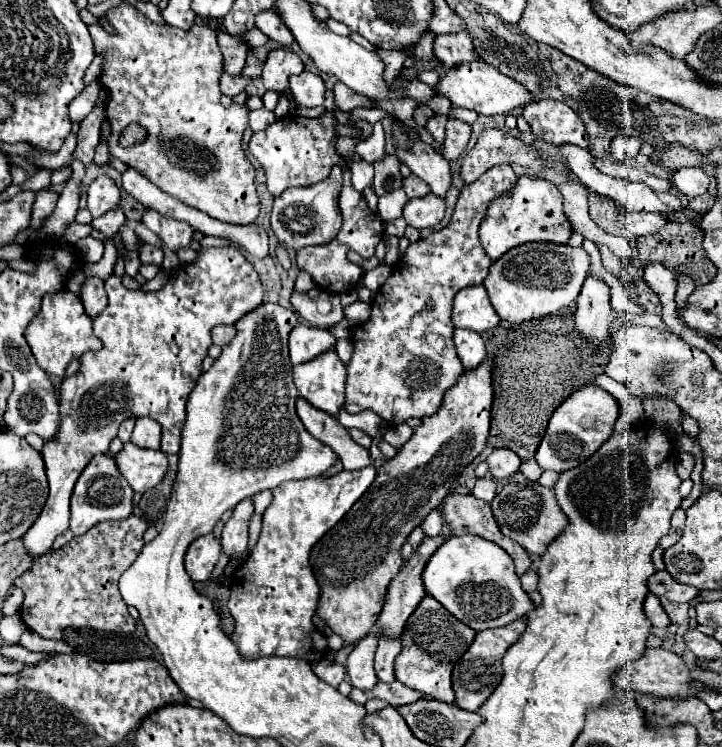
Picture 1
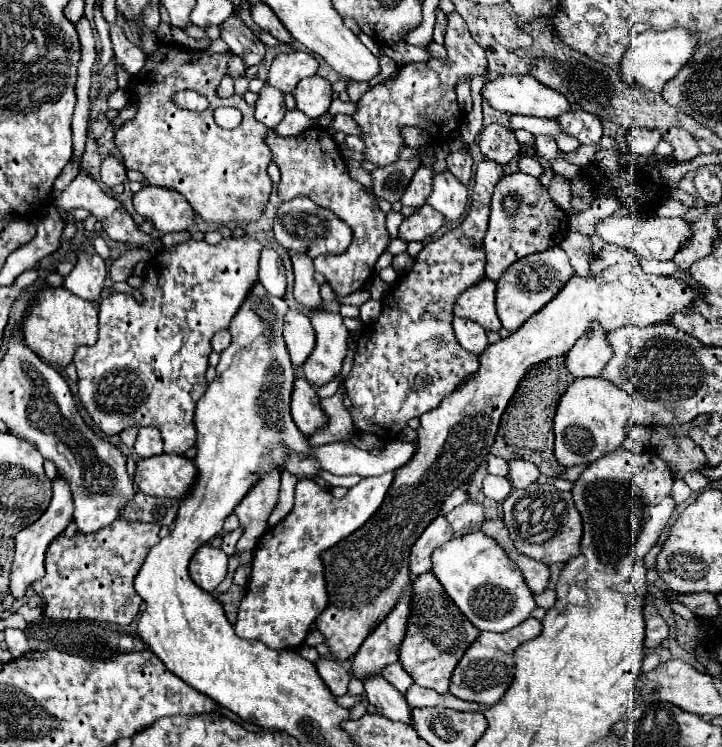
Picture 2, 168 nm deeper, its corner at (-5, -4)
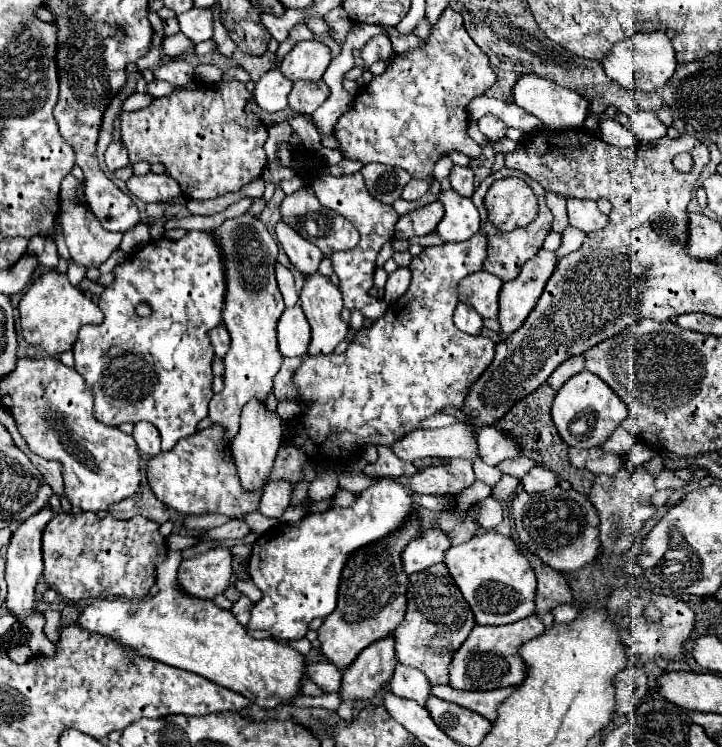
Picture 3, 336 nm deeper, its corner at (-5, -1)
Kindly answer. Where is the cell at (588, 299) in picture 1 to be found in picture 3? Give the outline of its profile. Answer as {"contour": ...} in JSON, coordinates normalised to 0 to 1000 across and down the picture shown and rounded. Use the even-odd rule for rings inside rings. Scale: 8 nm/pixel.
{"contour":[[[807,475],[805,478],[791,478],[791,481],[785,481],[783,486],[777,486],[766,499],[763,499],[763,505],[758,507],[758,515],[763,518],[763,521],[777,521],[777,515],[785,510],[785,507],[791,507],[796,499],[805,499],[810,494],[810,481],[807,481]]]}

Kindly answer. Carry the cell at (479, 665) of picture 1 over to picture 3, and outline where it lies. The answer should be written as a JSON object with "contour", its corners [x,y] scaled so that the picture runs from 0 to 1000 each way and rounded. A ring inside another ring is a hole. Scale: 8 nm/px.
{"contour":[[[735,823],[719,834],[697,837],[697,839],[669,839],[658,837],[652,850],[644,855],[644,861],[636,866],[625,885],[625,920],[630,922],[691,922],[691,920],[705,920],[716,917],[727,909],[730,890],[722,885],[719,866],[727,858],[735,858],[747,853],[755,845],[755,837],[749,834],[747,826]]]}

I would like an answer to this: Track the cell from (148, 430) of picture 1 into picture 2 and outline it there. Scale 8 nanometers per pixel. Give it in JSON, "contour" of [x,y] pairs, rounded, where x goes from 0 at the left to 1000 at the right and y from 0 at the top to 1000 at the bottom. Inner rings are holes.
{"contour":[[[212,570],[193,573],[193,584],[190,584],[190,589],[187,589],[187,605],[190,605],[195,613],[206,613],[206,610],[223,608],[223,605],[226,605],[223,578],[215,576]]]}

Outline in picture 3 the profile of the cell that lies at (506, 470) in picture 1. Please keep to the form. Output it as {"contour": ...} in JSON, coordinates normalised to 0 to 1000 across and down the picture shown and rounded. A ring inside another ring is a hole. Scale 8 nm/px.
{"contour":[[[741,625],[722,641],[722,647],[724,647],[730,660],[749,660],[749,657],[769,655],[771,652],[771,639],[769,639],[769,633],[763,633],[755,625]]]}

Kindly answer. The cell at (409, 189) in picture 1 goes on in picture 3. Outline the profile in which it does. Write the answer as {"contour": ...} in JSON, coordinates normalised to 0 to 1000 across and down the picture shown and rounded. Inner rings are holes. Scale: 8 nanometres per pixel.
{"contour":[[[569,240],[569,242],[561,248],[555,264],[558,264],[561,269],[578,269],[580,264],[586,264],[586,261],[594,256],[594,250],[597,250],[597,242],[578,242],[578,240]]]}

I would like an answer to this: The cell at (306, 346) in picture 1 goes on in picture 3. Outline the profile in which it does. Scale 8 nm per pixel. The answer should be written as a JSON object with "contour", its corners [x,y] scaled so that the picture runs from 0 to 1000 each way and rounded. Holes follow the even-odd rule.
{"contour":[[[417,408],[392,416],[384,432],[384,456],[392,478],[417,478],[425,473],[431,456],[431,438]]]}

